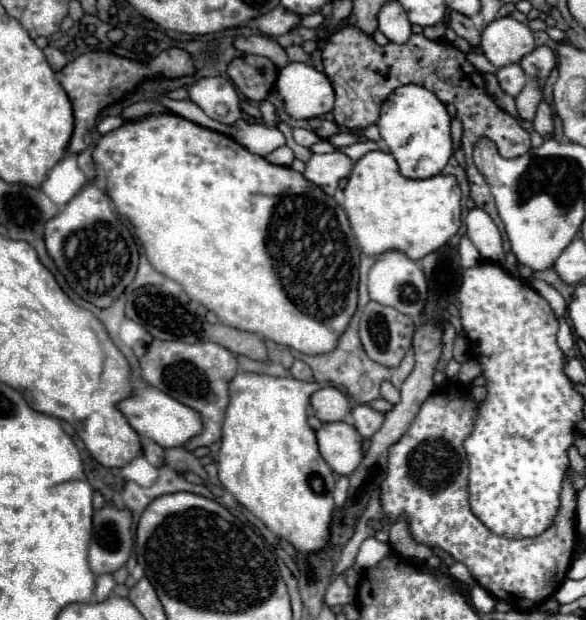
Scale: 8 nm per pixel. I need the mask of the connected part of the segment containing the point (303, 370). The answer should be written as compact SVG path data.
M295 361L293 365L291 365L291 375L295 377L295 379L301 379L301 381L311 381L311 369L309 369L309 365L307 363L303 363L303 361Z

